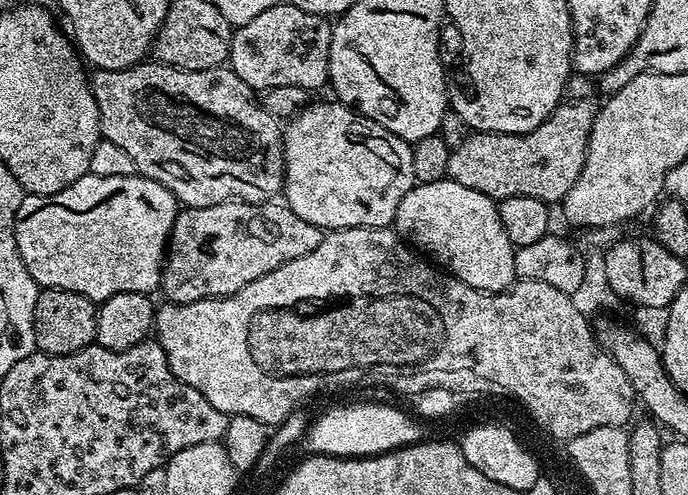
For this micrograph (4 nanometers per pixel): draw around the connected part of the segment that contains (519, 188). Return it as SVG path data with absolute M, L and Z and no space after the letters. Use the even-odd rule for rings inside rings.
M573 74L566 82L564 97L561 98L560 104L548 115L548 120L542 122L542 126L526 134L497 132L468 134L460 145L452 149L447 179L458 182L458 186L470 186L470 190L478 190L478 194L486 194L497 202L514 198L518 194L526 194L526 198L538 198L543 204L555 205L555 200L556 203L563 201L570 186L574 186L584 165L590 130L594 126L594 118L600 110L601 103L597 85L589 77Z

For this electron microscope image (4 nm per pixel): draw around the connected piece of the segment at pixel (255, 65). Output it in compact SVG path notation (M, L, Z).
M270 6L258 18L239 25L232 34L228 60L234 74L253 90L274 86L302 86L315 90L329 83L332 24L325 17L298 10L298 6Z

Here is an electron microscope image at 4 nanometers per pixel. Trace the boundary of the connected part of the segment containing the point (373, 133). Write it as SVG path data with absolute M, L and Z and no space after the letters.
M309 102L283 125L284 133L284 190L283 203L298 218L306 218L325 230L338 228L387 228L398 214L398 202L416 183L414 158L409 141L390 134L378 122L361 116L347 104L315 104Z

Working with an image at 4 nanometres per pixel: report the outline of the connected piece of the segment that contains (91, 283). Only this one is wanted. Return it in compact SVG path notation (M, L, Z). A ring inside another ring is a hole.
M89 174L78 178L78 182L66 186L66 190L62 190L58 194L50 194L49 196L25 195L22 206L18 206L18 214L14 222L14 238L18 242L18 254L22 254L22 262L26 262L26 270L30 270L30 278L34 278L34 282L39 284L41 289L74 290L74 294L82 294L93 302L105 300L114 294L126 294L127 292L152 294L155 293L155 288L157 291L162 284L166 249L170 244L172 227L176 221L177 211L178 201L175 194L170 190L166 190L166 186L162 186L150 178L139 174L123 176L122 178L98 178Z

